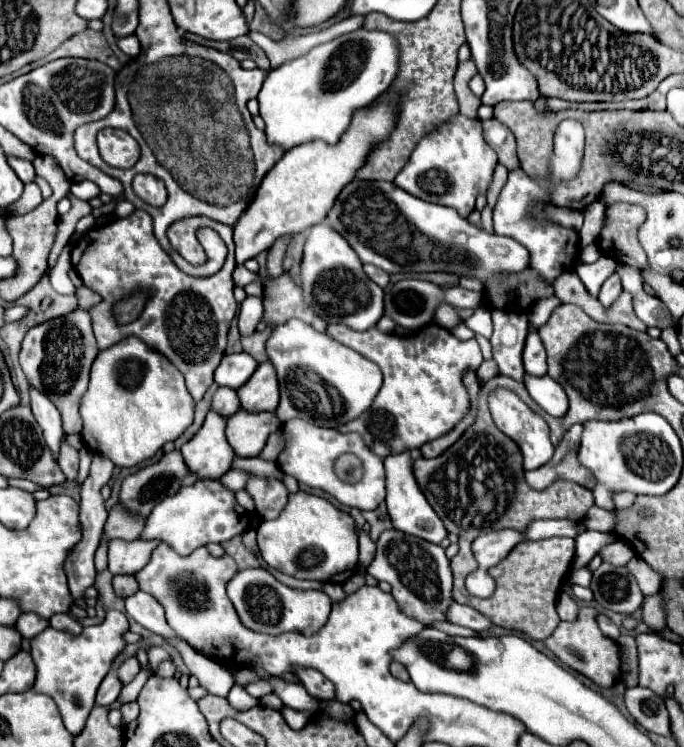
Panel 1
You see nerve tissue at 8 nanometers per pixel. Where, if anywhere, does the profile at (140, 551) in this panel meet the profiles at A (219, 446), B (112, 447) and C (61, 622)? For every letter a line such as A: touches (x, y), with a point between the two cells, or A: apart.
A: apart
B: apart
C: apart

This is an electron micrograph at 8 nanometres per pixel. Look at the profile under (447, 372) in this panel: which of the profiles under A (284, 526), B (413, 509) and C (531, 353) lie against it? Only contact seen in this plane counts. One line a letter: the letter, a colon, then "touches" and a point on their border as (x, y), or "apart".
A: apart
B: touches (396, 454)
C: apart

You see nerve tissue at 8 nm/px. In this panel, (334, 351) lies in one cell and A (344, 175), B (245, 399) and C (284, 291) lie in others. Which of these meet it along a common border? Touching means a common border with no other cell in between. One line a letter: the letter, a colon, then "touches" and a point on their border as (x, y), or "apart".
A: apart
B: touches (277, 383)
C: touches (303, 321)

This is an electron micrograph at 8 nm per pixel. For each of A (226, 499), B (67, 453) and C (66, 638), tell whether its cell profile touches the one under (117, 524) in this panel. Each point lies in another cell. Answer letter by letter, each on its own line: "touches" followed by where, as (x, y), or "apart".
A: touches (142, 528)
B: apart
C: apart

